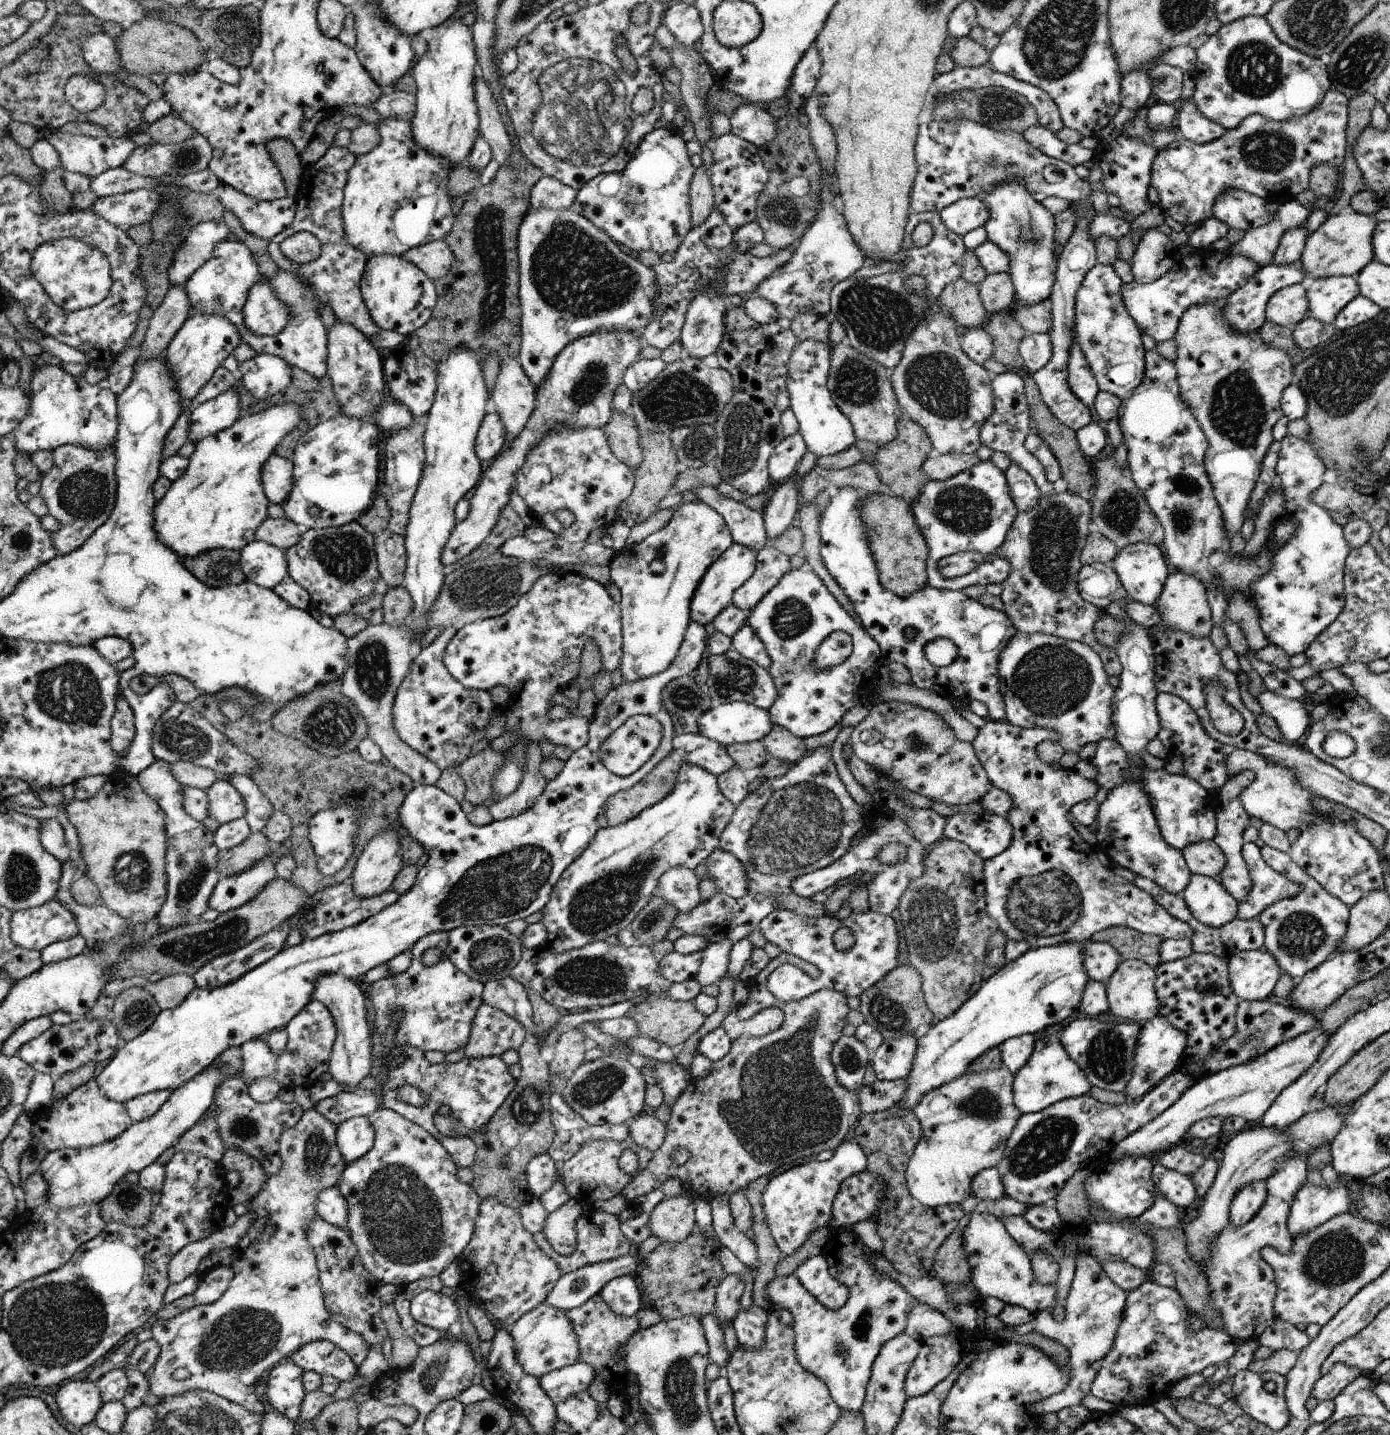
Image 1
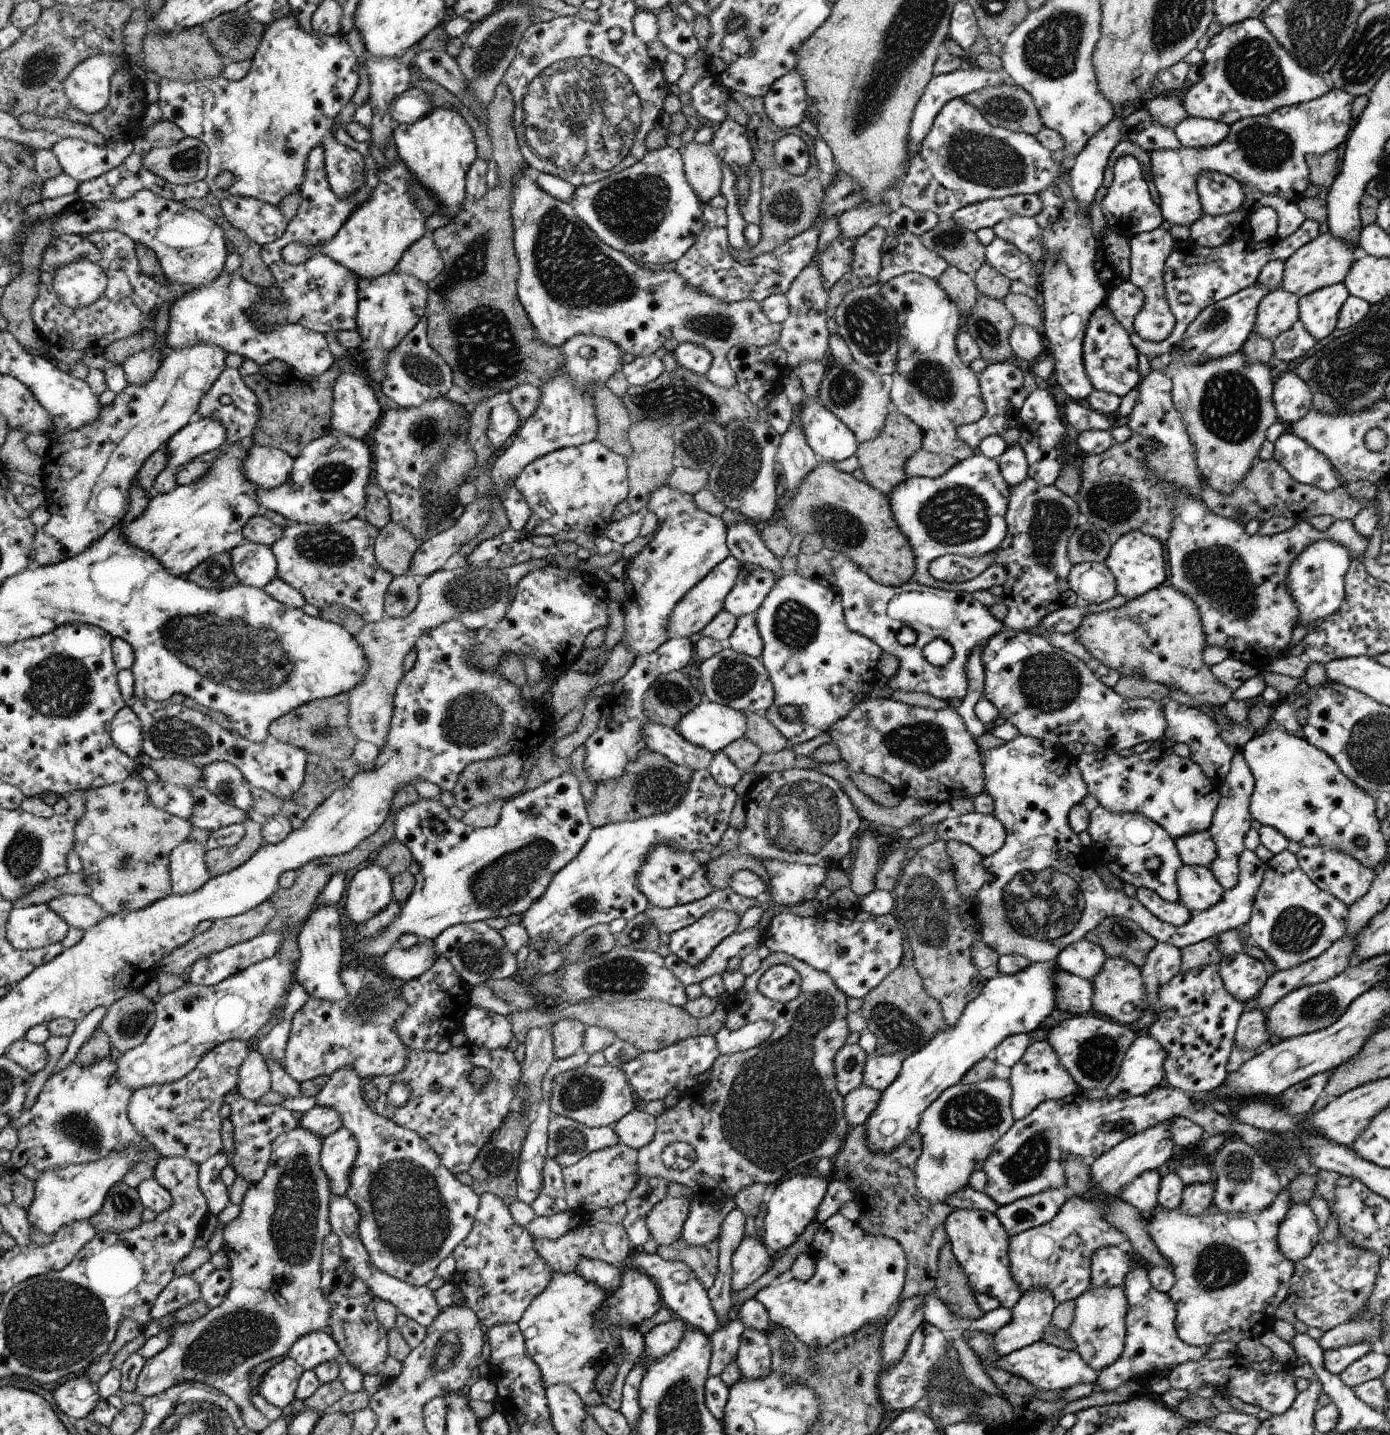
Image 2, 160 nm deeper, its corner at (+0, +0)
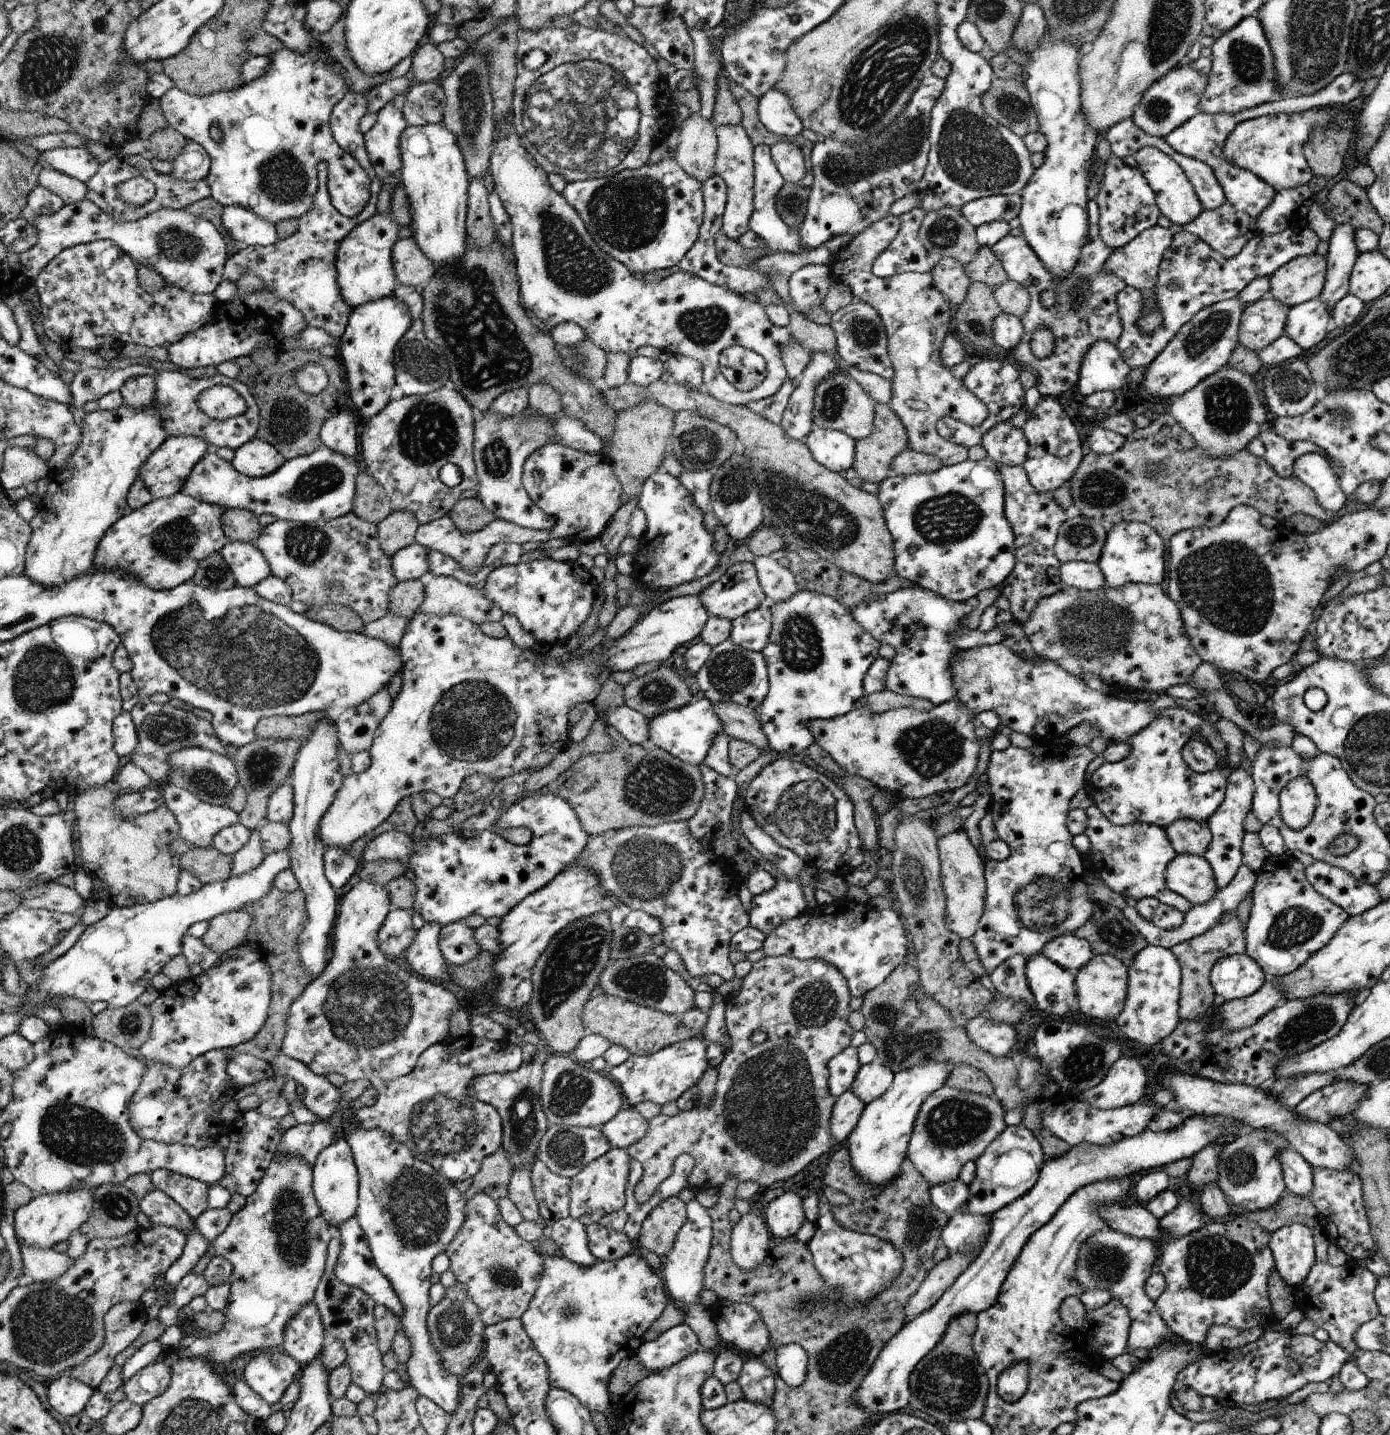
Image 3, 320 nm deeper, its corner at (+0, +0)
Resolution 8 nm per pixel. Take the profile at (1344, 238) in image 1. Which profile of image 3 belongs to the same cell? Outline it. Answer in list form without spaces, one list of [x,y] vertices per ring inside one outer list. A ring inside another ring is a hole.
[[[1312,253],[1296,257],[1269,276],[1268,296],[1286,308],[1315,299],[1322,292],[1326,271],[1326,256]]]

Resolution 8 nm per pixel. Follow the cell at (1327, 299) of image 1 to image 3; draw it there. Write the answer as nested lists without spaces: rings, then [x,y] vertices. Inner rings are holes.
[[[1319,296],[1288,308],[1285,335],[1304,351],[1320,344],[1331,326],[1331,311]]]

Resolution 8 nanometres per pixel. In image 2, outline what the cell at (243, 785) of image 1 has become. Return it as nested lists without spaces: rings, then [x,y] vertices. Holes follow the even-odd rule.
[[[226,761],[205,764],[200,767],[201,783],[220,800],[251,811],[252,796],[249,781],[241,769]]]

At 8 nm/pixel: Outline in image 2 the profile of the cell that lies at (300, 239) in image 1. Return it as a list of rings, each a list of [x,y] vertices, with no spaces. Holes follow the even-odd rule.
[[[402,160],[388,165],[385,172],[378,169],[379,183],[371,197],[348,217],[335,237],[331,237],[320,247],[305,247],[300,243],[287,244],[282,249],[284,260],[297,265],[306,262],[316,253],[324,253],[342,266],[348,267],[359,279],[366,278],[370,281],[396,270],[407,248],[429,233],[424,229],[426,218],[414,204],[408,190],[409,184],[416,179],[412,170]]]

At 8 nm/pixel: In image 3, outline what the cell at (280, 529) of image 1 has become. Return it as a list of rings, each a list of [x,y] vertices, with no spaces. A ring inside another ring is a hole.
[[[226,509],[222,516],[222,528],[230,541],[254,543],[260,538],[264,527],[258,523],[258,516],[244,509]]]

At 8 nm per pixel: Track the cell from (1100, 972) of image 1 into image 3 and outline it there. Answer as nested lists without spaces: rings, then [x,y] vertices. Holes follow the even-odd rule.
[[[1072,933],[1048,941],[1041,953],[1054,964],[1071,972],[1079,971],[1094,956],[1090,943]]]

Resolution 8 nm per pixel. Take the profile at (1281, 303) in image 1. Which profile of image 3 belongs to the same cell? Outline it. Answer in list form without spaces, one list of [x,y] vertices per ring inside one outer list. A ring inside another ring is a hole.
[[[1272,296],[1262,297],[1242,311],[1238,329],[1238,344],[1254,352],[1266,348],[1285,334],[1286,306]]]

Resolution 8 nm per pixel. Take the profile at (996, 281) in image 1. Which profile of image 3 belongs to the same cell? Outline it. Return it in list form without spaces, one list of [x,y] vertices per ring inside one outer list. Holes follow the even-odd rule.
[[[986,245],[981,246],[975,257],[964,267],[972,282],[985,282],[991,288],[997,287],[1009,278],[995,252]]]

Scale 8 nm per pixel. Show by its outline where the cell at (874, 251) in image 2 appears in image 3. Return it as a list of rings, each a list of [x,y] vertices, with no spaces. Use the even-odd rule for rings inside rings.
[[[888,214],[884,219],[871,224],[865,231],[857,233],[848,245],[836,253],[830,255],[828,263],[831,269],[832,279],[843,282],[850,288],[854,300],[862,301],[872,305],[880,314],[885,325],[885,332],[888,336],[888,351],[890,360],[896,374],[891,379],[892,398],[889,407],[899,417],[909,436],[908,447],[918,453],[924,453],[938,457],[944,466],[955,465],[968,459],[968,448],[946,439],[937,431],[937,424],[945,416],[953,416],[955,419],[967,425],[979,425],[988,416],[986,405],[976,395],[964,386],[962,378],[952,374],[952,370],[945,367],[940,358],[944,337],[948,332],[953,331],[954,306],[945,300],[945,296],[934,286],[931,273],[900,273],[891,277],[876,277],[872,272],[874,260],[892,243],[896,238],[901,220],[899,216]]]

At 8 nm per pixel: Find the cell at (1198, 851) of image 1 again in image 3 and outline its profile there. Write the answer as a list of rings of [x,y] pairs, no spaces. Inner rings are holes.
[[[1182,817],[1170,823],[1165,829],[1172,848],[1180,854],[1203,856],[1212,840],[1207,820]]]

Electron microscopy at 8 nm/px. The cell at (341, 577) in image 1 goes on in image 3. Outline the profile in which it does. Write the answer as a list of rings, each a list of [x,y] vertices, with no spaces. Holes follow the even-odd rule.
[[[350,511],[340,519],[304,524],[277,520],[265,526],[254,544],[269,561],[271,573],[287,582],[294,601],[301,600],[306,606],[315,608],[328,603],[344,605],[359,614],[365,624],[381,619],[389,613],[389,596],[398,580],[392,570],[390,556],[381,548],[377,525],[362,520],[356,513]]]

